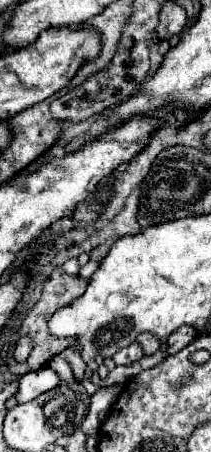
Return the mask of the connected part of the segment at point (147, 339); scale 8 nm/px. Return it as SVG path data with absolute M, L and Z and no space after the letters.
M141 333L141 335L137 337L137 343L143 347L143 353L145 353L145 355L153 355L155 351L161 349L159 339L157 339L155 335L151 335L151 333Z

